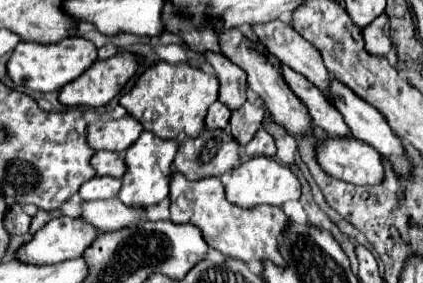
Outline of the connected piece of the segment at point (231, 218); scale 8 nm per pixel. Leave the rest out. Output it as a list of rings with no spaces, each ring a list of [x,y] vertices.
[[[175,173],[171,177],[171,221],[173,223],[193,223],[201,229],[205,243],[211,249],[221,251],[227,257],[249,261],[271,261],[279,267],[285,267],[285,259],[279,253],[279,235],[283,235],[283,227],[287,227],[289,217],[281,207],[255,207],[245,211],[225,197],[225,187],[221,179],[207,177],[201,181],[189,181],[183,175]]]

